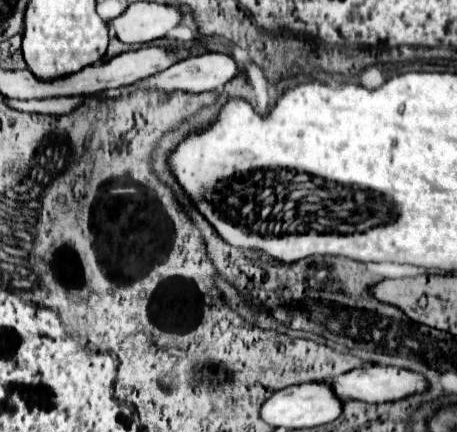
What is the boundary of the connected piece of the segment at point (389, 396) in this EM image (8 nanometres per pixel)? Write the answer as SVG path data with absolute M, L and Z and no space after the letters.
M372 365L366 369L358 371L348 371L344 375L338 375L330 379L334 391L340 395L342 401L358 399L366 403L390 403L390 401L400 401L418 393L424 393L428 389L428 381L424 375L410 371L410 369L400 369L400 367L386 367L386 365Z

